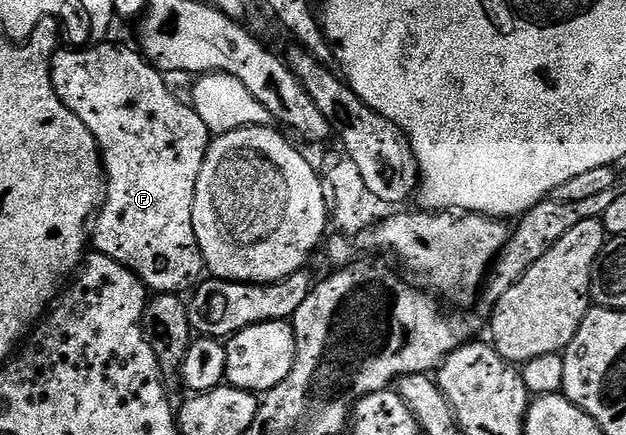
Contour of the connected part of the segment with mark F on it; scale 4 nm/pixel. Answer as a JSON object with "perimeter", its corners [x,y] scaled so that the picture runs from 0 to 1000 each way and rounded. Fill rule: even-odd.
{"perimeter":[[[161,99],[149,103],[145,110],[97,110],[85,131],[81,147],[83,195],[89,205],[93,228],[99,228],[99,237],[105,237],[105,246],[112,255],[118,255],[118,264],[125,264],[125,274],[131,274],[131,283],[137,283],[137,292],[144,292],[150,320],[160,331],[160,366],[166,372],[166,405],[169,409],[166,467],[160,474],[150,501],[150,515],[145,520],[144,554],[152,579],[169,586],[209,618],[244,676],[288,678],[294,674],[292,664],[299,655],[302,660],[312,657],[329,628],[326,589],[316,568],[316,549],[310,540],[310,439],[316,430],[316,402],[323,393],[323,375],[332,354],[335,308],[329,283],[323,283],[323,274],[313,262],[305,239],[299,230],[286,232],[275,216],[273,200],[262,189],[267,186],[264,170],[246,156],[216,110],[211,110],[212,115],[190,113],[188,106],[176,101]]]}

